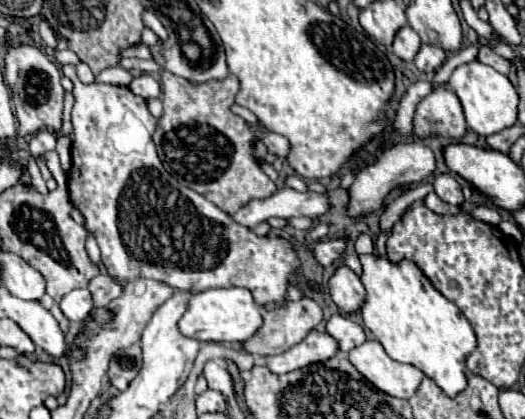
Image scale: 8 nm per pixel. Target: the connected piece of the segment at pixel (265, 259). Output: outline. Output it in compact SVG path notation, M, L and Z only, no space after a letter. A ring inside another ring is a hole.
M64 64L62 74L74 82L72 92L76 98L72 108L72 168L68 174L70 202L82 212L86 220L84 226L96 238L102 252L102 264L114 280L126 284L136 278L152 278L184 292L240 286L252 292L254 302L260 308L280 302L290 284L304 280L300 258L288 238L260 238L252 228L238 224L228 212L220 210L192 188L180 186L180 182L164 170L152 142L158 120L150 114L144 98L132 94L126 86L100 82L82 84L74 64Z

